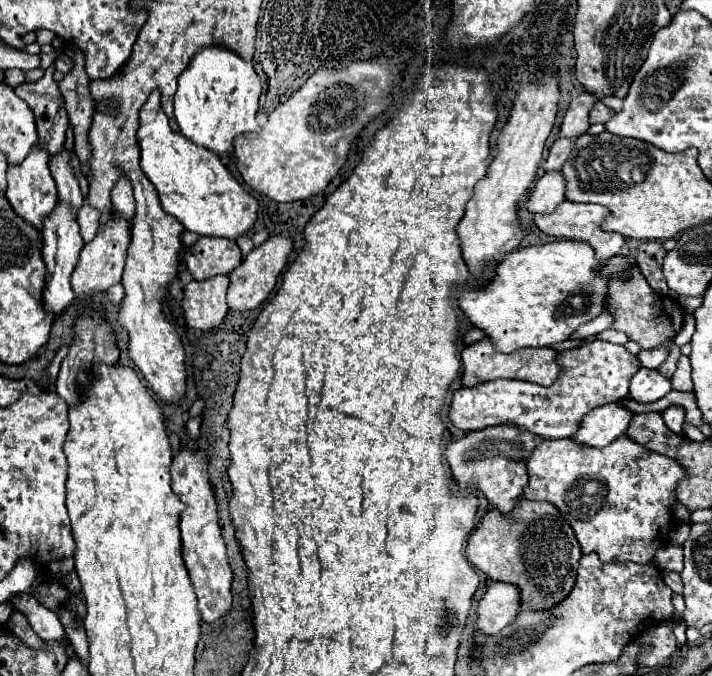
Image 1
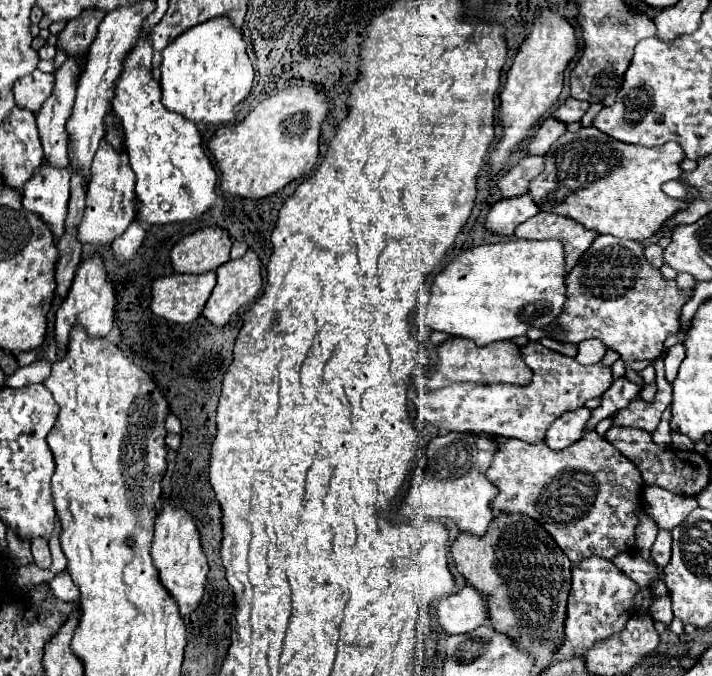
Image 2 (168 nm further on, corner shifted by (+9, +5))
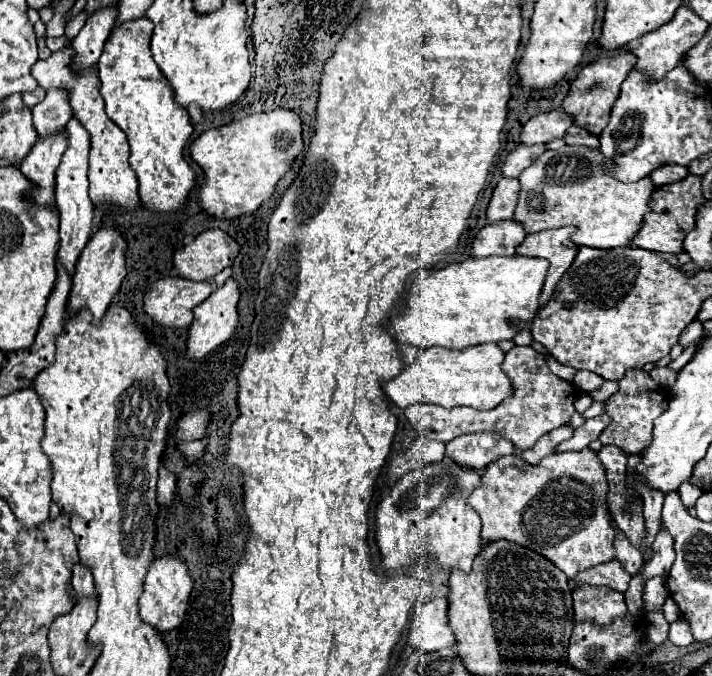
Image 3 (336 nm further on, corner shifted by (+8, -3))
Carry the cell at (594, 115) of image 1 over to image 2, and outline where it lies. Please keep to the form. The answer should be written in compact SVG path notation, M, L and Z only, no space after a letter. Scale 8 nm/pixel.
M568 98L556 112L552 112L552 116L556 116L558 120L562 120L564 124L580 122L588 108L590 108L588 102L582 102L582 100L576 100L576 98Z

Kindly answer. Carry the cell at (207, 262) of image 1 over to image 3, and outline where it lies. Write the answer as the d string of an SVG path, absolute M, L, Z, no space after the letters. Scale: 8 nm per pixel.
M205 230L193 244L173 254L173 264L183 278L211 280L223 268L231 266L239 254L239 244L223 230Z

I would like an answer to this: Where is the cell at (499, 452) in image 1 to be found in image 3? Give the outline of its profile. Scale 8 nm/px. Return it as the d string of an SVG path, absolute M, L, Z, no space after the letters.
M447 458L403 476L375 512L375 542L381 554L381 568L389 572L413 568L425 560L423 556L429 556L445 572L471 572L473 558L481 552L481 518L467 506L467 498L479 482L481 476L477 472L459 468Z

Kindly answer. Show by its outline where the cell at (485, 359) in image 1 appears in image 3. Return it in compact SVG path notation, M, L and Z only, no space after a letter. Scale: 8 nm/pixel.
M477 344L463 350L439 346L429 348L421 352L415 364L405 366L395 378L383 382L383 392L399 408L407 408L417 402L429 402L445 408L471 406L479 410L491 410L513 392L509 376L501 370L503 358L505 352L497 344Z

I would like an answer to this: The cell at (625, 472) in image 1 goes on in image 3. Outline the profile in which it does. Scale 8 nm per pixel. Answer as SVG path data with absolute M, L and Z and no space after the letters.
M589 448L581 452L553 454L547 460L561 460L561 466L553 470L551 464L529 466L517 454L501 456L499 460L487 466L485 474L481 476L481 484L471 492L467 504L483 520L483 528L481 528L483 546L497 540L507 540L507 542L521 544L523 548L533 548L533 552L545 556L569 578L573 578L581 570L587 570L595 564L615 558L615 550L613 550L615 530L609 524L609 514L605 504L605 496L607 496L605 468L597 460L597 454Z

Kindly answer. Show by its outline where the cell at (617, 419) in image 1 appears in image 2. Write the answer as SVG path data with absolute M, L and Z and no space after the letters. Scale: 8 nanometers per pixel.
M586 406L576 408L576 412L564 412L564 416L560 416L552 428L548 428L544 442L552 450L562 450L588 434L588 420L590 410Z

